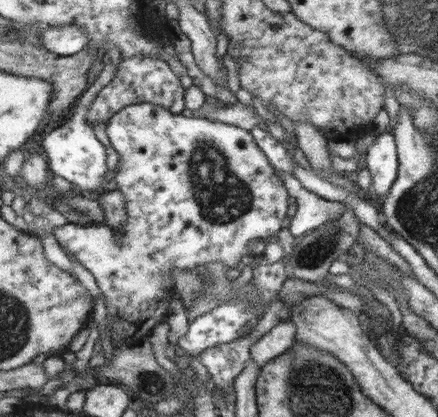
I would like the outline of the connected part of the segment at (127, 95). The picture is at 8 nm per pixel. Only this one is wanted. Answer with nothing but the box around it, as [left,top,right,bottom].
[88,56,184,128]

